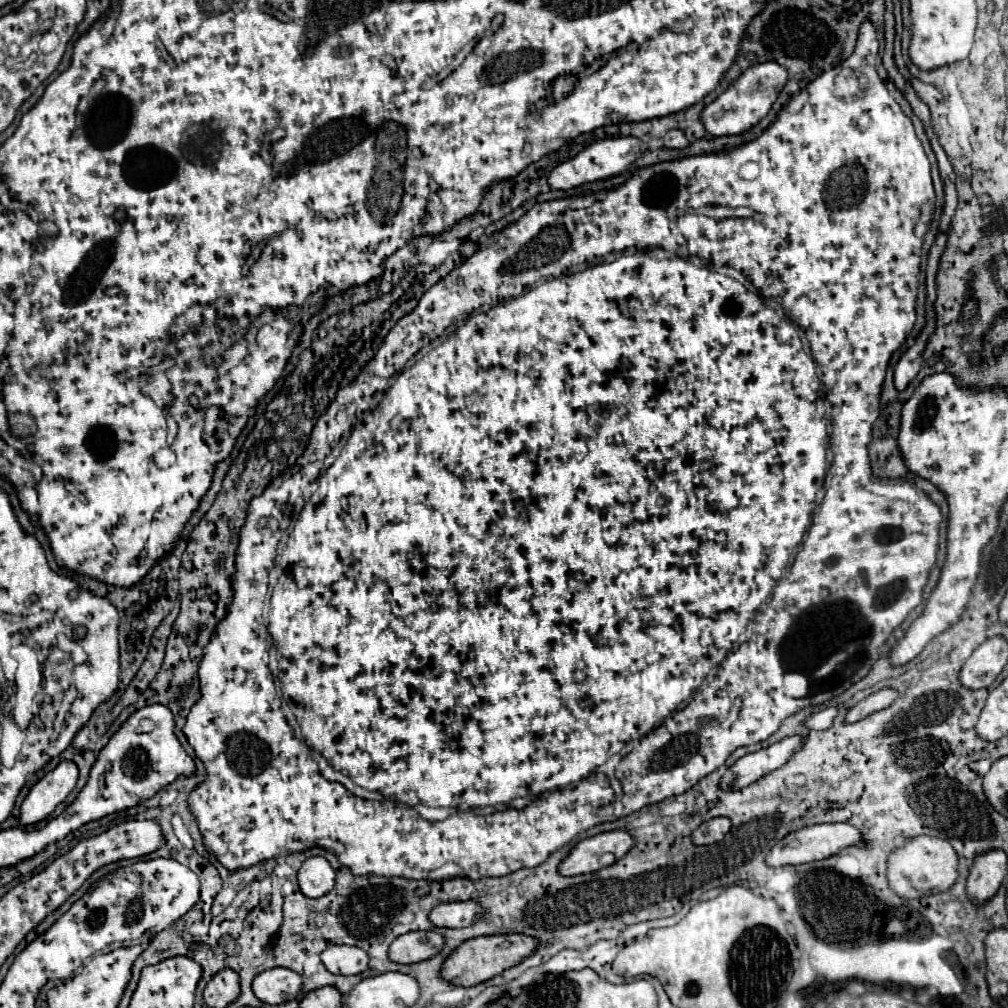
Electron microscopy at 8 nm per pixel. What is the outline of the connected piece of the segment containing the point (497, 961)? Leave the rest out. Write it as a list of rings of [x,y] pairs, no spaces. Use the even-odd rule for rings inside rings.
[[[496,934],[496,936],[480,936],[466,940],[460,948],[456,948],[442,966],[442,976],[456,986],[476,986],[498,976],[502,970],[508,970],[520,964],[524,958],[532,956],[538,948],[538,938],[526,934]]]

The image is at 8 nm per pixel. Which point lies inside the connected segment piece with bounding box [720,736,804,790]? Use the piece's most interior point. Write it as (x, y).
(752, 767)

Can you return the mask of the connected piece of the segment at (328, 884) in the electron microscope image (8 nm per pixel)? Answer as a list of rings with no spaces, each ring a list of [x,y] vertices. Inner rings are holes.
[[[312,856],[300,866],[298,884],[304,896],[320,898],[334,888],[334,870],[326,858]]]

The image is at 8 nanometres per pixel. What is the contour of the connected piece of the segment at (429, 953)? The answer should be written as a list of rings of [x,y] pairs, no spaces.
[[[434,930],[408,932],[398,936],[390,946],[390,960],[398,964],[414,964],[436,956],[444,948],[444,936]]]

